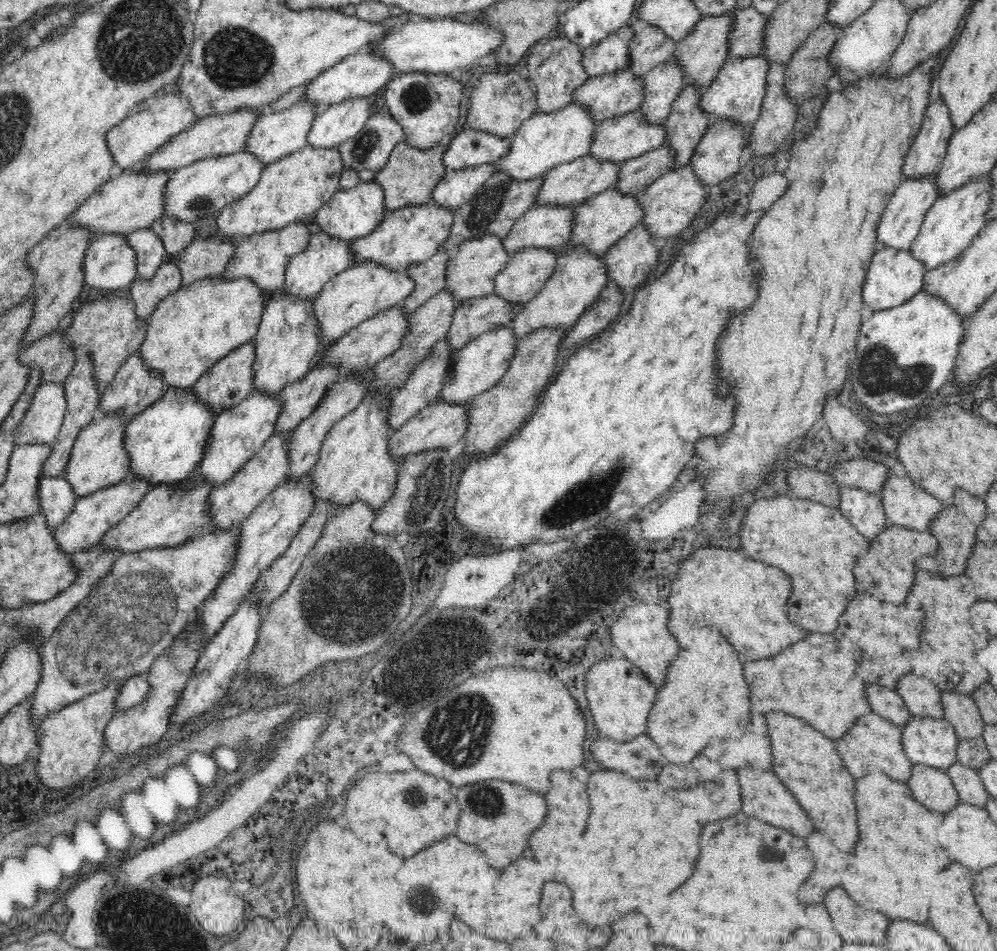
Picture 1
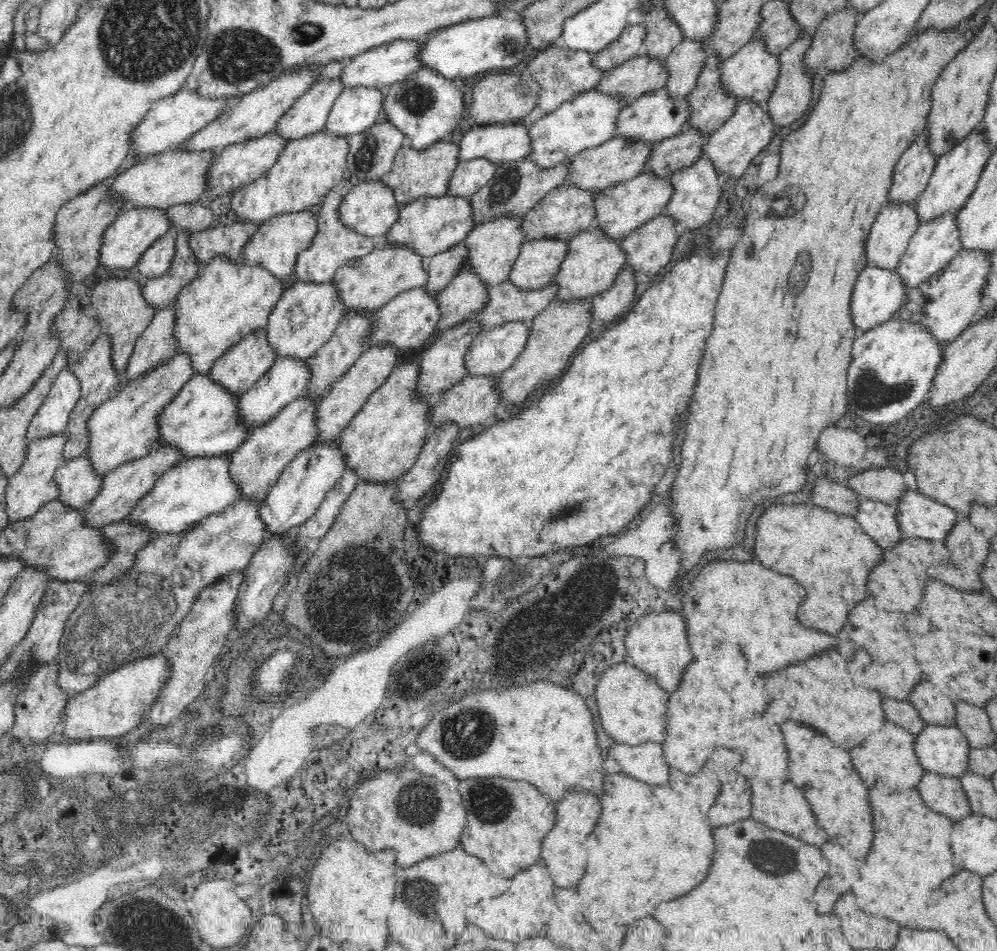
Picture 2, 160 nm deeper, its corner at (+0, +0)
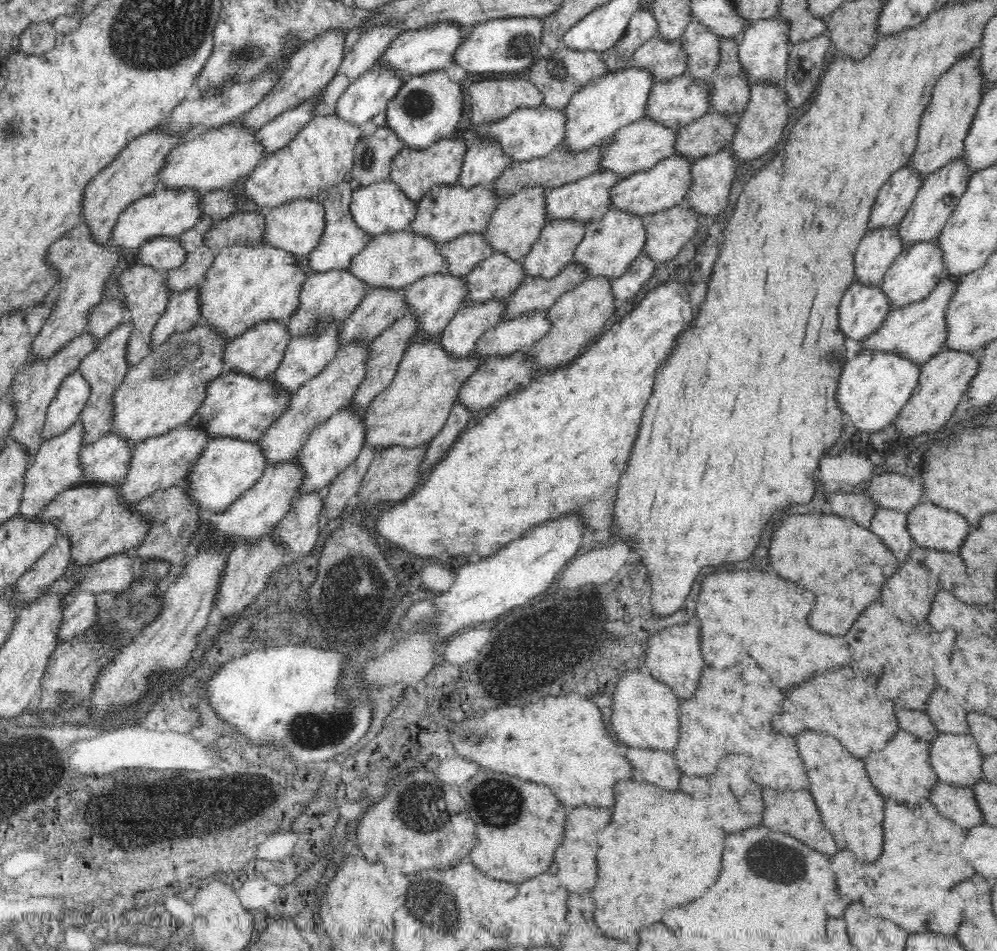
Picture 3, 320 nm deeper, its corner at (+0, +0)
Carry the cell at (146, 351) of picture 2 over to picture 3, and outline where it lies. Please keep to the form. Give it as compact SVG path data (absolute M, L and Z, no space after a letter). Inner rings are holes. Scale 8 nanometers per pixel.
M199 284L169 296L166 312L152 331L153 350L171 335L190 330L201 321L201 301L198 299Z

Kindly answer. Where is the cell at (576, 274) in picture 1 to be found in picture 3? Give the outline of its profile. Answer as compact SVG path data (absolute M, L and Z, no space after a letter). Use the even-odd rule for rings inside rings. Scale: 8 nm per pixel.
M611 208L602 218L588 222L584 238L577 244L573 260L588 268L589 276L605 276L608 279L620 278L626 274L630 263L644 251L646 216L629 214Z

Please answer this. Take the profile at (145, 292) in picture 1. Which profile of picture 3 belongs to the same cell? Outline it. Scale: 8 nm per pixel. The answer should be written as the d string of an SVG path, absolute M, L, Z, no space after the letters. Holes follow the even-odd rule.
M202 218L196 227L179 237L185 248L185 261L177 269L166 272L166 286L172 294L188 290L205 279L205 273L215 259L215 251L206 246L205 238L215 222L214 219Z

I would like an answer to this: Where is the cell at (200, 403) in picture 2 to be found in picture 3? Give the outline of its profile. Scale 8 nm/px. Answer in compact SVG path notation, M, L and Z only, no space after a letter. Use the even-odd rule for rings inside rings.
M224 372L206 385L205 399L189 422L200 427L212 439L232 438L242 441L260 440L265 430L289 407L292 393L279 390L269 380L254 379L250 375Z

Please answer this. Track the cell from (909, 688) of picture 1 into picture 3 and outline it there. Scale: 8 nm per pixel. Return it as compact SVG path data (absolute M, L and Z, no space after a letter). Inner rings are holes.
M935 688L925 704L925 712L940 733L968 734L969 711L943 688Z

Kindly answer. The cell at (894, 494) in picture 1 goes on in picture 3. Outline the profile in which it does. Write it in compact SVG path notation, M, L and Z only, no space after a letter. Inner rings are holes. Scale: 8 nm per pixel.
M926 501L907 514L909 534L918 547L958 553L969 535L969 522L957 512Z

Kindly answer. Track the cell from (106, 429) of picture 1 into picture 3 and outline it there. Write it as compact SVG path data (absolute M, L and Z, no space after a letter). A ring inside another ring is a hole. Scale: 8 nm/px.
M198 321L190 330L171 335L162 344L158 344L138 364L132 364L122 384L113 393L113 434L119 435L134 448L147 439L164 435L189 421L205 399L209 381L227 372L223 350L229 342L228 336L214 331L206 322Z

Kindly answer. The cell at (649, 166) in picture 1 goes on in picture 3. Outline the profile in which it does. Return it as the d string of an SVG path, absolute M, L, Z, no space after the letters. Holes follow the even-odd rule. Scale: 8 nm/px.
M710 110L706 115L684 125L677 132L677 152L697 160L722 151L737 131L738 116L721 115Z

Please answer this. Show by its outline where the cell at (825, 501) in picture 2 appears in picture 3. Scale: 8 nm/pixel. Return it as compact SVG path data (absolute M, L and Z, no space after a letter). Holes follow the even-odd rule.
M843 489L838 494L830 494L828 499L836 515L854 519L862 528L870 530L873 515L879 508L873 497L863 491Z

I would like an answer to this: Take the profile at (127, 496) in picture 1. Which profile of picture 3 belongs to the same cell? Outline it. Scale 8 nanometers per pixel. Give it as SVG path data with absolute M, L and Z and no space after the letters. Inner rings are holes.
M187 421L164 435L154 436L138 444L132 451L132 460L125 480L120 484L122 503L139 503L154 492L167 491L167 488L179 483L189 475L194 462L201 457L205 446L210 443L210 437L200 427L193 426L192 422Z

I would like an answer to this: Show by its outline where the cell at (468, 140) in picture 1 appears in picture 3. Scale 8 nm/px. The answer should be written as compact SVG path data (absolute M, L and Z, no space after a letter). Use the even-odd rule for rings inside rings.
M542 104L539 108L520 108L504 120L495 121L489 125L480 125L477 128L477 138L492 138L493 142L501 144L502 150L513 161L526 162L550 154L561 146L565 139L565 112L552 109Z

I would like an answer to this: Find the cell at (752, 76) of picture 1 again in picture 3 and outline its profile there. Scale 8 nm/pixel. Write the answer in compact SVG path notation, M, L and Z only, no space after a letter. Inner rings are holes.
M774 16L752 22L748 30L739 37L737 51L742 73L749 83L781 83L787 73L791 46L788 20Z

